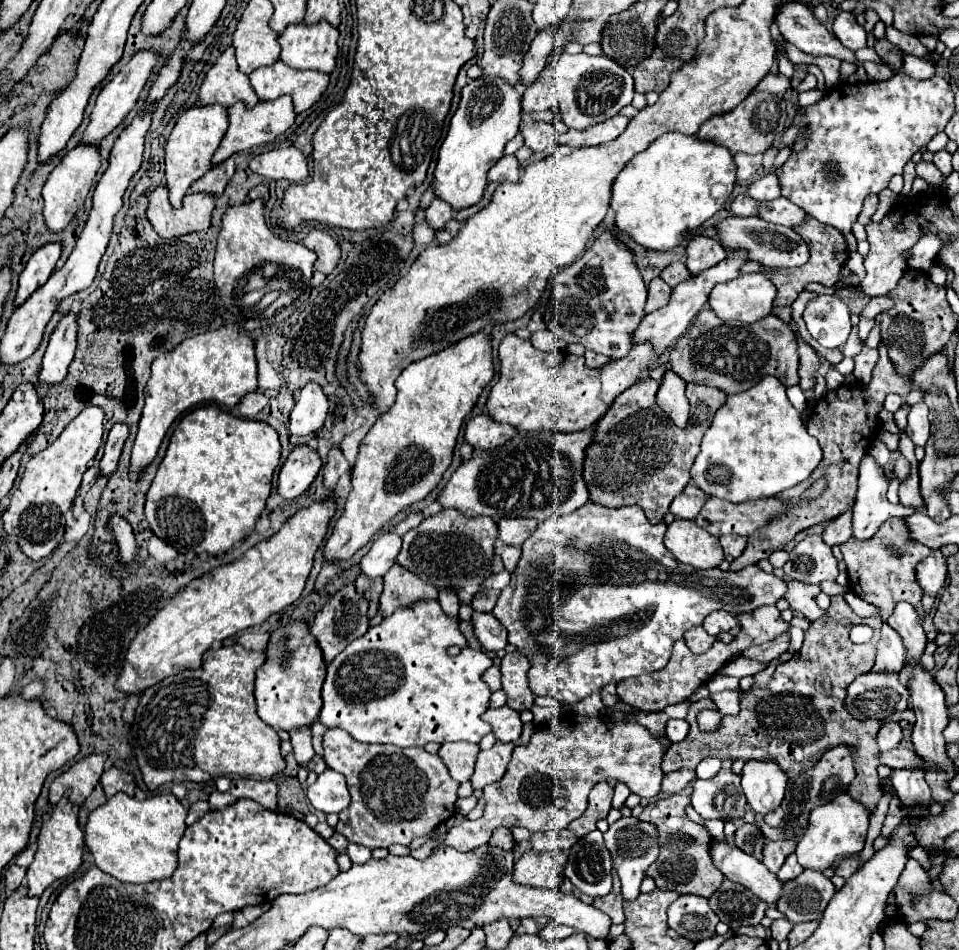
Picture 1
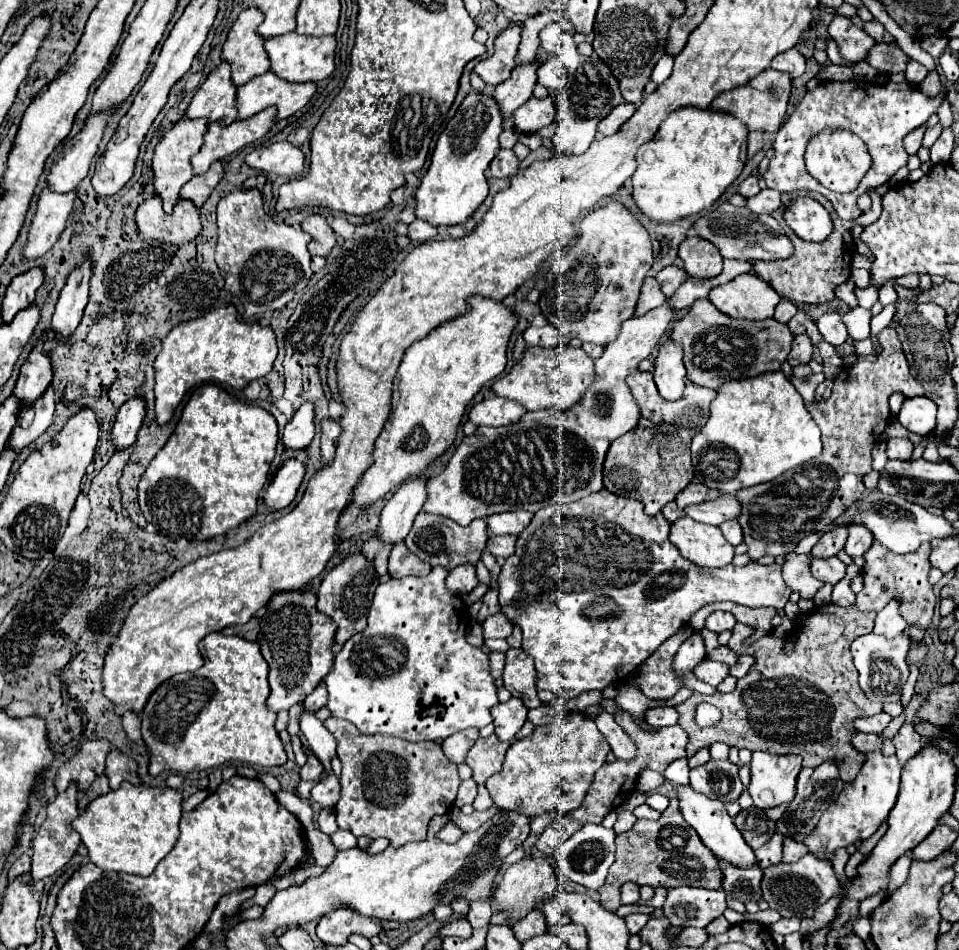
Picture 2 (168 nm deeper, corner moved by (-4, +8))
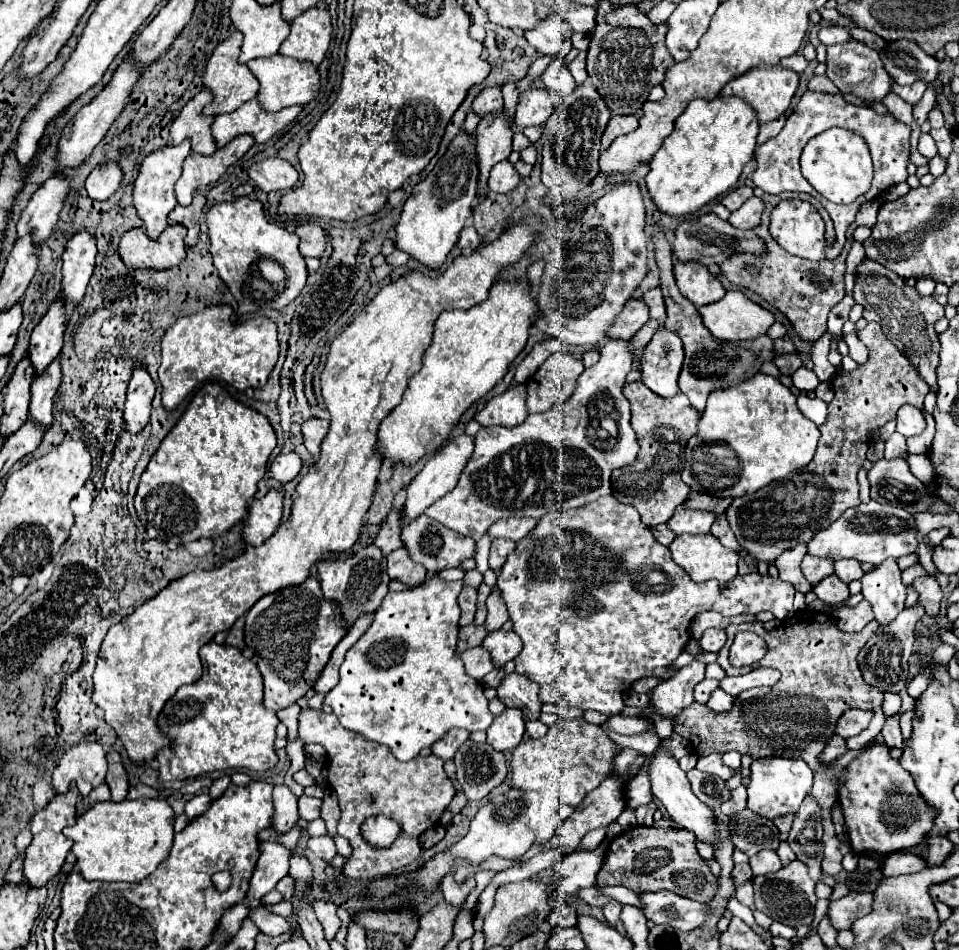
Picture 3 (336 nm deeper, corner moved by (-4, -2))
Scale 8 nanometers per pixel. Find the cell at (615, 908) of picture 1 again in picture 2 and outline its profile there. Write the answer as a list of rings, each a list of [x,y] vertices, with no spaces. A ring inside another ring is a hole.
[[[676,799],[670,801],[668,809],[662,813],[658,821],[638,819],[634,827],[626,833],[616,835],[616,859],[608,869],[608,877],[604,887],[598,889],[600,903],[608,911],[616,911],[620,907],[620,887],[628,881],[646,883],[646,885],[662,885],[662,887],[702,887],[702,889],[718,889],[722,879],[722,871],[718,867],[718,859],[700,843],[700,837],[688,823],[684,823],[680,809],[676,807]]]

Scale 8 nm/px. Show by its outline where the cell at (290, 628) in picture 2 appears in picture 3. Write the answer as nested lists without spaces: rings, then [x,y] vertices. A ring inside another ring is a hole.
[[[312,577],[256,601],[246,613],[244,635],[258,657],[256,665],[264,677],[264,707],[276,713],[304,697],[346,631],[340,607],[324,599],[320,583]]]

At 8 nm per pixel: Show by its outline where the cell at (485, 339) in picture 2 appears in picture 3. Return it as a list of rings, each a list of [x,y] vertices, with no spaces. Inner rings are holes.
[[[498,281],[496,285],[492,285],[488,299],[482,301],[482,303],[478,303],[478,305],[474,305],[472,309],[444,311],[444,313],[438,317],[436,325],[434,325],[432,343],[430,343],[430,347],[424,351],[424,357],[422,357],[422,369],[420,369],[418,373],[414,373],[414,375],[408,379],[408,387],[406,387],[406,391],[404,391],[404,395],[402,395],[402,403],[400,403],[398,407],[394,407],[392,413],[380,423],[378,443],[376,443],[376,453],[380,453],[382,459],[390,459],[394,465],[396,465],[396,463],[402,463],[402,465],[414,465],[414,463],[416,463],[418,459],[422,459],[426,453],[434,453],[438,447],[442,447],[444,441],[448,439],[450,431],[458,425],[458,421],[460,421],[460,417],[464,415],[464,411],[466,411],[476,399],[480,399],[480,395],[486,395],[486,393],[488,393],[488,391],[490,391],[490,389],[492,389],[492,387],[506,375],[508,365],[516,359],[516,355],[518,355],[518,353],[524,349],[524,345],[526,345],[526,339],[528,339],[528,327],[534,323],[536,313],[538,313],[538,305],[536,305],[536,299],[532,297],[530,285],[528,285],[528,283],[506,283],[506,281]]]

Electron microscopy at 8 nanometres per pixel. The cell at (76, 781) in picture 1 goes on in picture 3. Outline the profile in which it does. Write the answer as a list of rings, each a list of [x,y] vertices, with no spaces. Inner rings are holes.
[[[80,743],[64,753],[64,757],[52,773],[52,785],[56,793],[68,793],[68,785],[76,781],[80,795],[86,797],[92,787],[104,783],[106,771],[108,763],[102,745]]]

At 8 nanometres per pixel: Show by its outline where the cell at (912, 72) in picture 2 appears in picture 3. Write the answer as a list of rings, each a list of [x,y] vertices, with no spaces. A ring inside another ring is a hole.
[[[914,81],[914,83],[908,85],[908,87],[900,87],[900,85],[893,84],[891,90],[896,95],[900,95],[904,101],[908,101],[910,105],[914,105],[914,103],[920,101],[920,97],[924,95],[926,87],[928,87],[926,81]]]

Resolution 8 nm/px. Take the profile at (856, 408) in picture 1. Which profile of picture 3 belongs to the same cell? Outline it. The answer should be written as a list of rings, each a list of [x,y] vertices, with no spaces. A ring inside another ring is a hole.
[[[868,321],[868,325],[858,333],[858,337],[870,351],[868,363],[860,365],[852,373],[838,373],[834,377],[834,381],[832,381],[834,399],[828,405],[826,423],[820,425],[822,435],[820,435],[818,449],[816,449],[812,463],[806,469],[802,469],[790,477],[784,477],[780,481],[774,481],[772,485],[766,485],[764,489],[760,489],[756,493],[736,497],[724,513],[740,547],[746,549],[756,561],[774,563],[776,557],[780,553],[792,549],[792,545],[808,543],[820,529],[826,529],[828,525],[832,525],[832,521],[836,521],[848,507],[858,507],[860,497],[858,497],[856,473],[862,469],[862,463],[866,461],[866,451],[870,447],[870,431],[892,421],[896,417],[898,409],[906,403],[918,403],[920,409],[924,407],[924,399],[930,391],[928,385],[918,377],[918,371],[912,367],[912,363],[904,355],[900,355],[897,347],[892,345],[886,335],[882,333],[882,327],[876,321]]]

